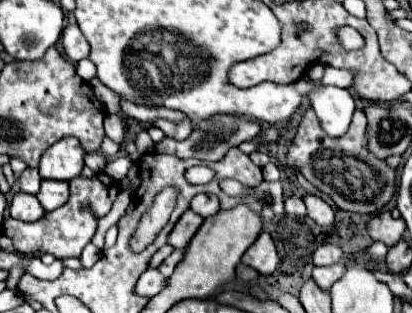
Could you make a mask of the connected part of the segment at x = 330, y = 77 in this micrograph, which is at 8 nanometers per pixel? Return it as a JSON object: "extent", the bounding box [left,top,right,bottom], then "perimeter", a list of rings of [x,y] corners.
{"extent":[321,67,353,87],"perimeter":[[[325,67],[325,75],[321,79],[323,86],[332,85],[337,87],[351,87],[353,83],[353,73],[349,69],[335,69],[335,67]]]}

